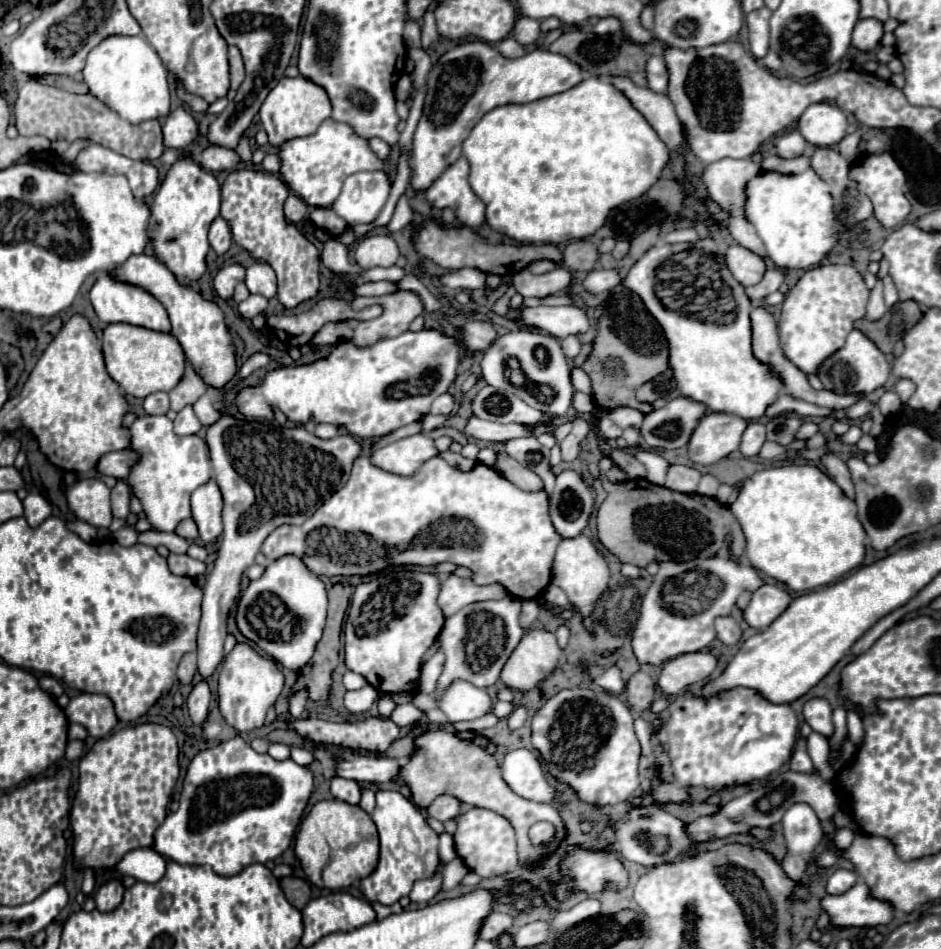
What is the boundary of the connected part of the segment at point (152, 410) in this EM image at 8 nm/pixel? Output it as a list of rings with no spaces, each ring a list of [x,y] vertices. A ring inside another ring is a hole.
[[[155,392],[145,398],[145,412],[147,414],[165,414],[169,410],[169,396],[167,392]]]

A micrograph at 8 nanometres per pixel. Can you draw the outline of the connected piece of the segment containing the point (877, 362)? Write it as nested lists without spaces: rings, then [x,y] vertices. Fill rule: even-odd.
[[[853,330],[847,336],[847,342],[841,350],[829,356],[817,374],[825,386],[825,390],[833,390],[837,394],[871,394],[881,388],[889,378],[889,362],[885,354],[859,330]]]

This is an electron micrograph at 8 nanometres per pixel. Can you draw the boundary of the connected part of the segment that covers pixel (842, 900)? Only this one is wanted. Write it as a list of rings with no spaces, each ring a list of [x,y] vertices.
[[[861,878],[845,894],[823,896],[821,910],[829,914],[835,926],[881,926],[893,918],[891,904],[875,900]]]

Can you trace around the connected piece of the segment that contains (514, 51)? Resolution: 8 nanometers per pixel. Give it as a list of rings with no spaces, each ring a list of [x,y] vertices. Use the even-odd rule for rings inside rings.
[[[505,38],[505,40],[501,40],[499,42],[499,48],[497,48],[505,58],[521,58],[527,50],[521,46],[521,44],[517,44],[513,38]]]

